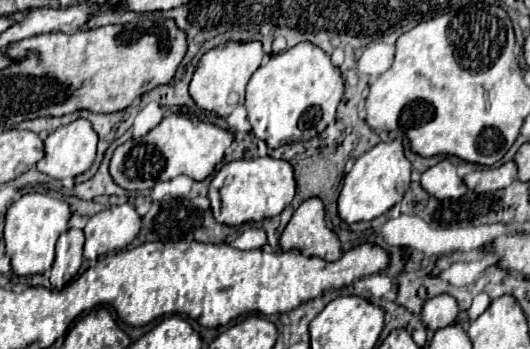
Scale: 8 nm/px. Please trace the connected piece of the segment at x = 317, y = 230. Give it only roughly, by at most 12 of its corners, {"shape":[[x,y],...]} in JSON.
{"shape":[[320,198],[306,200],[280,236],[282,250],[334,262],[338,236]]}

